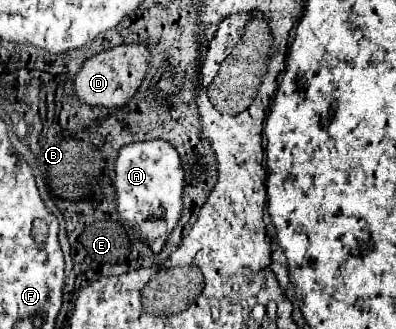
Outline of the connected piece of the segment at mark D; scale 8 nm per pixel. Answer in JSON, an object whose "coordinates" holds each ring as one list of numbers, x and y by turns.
{"coordinates":[[132,43,132,45,118,45,106,51,96,53,94,57,86,59,76,77,72,79,74,95,78,101,92,105,92,107,122,107,130,101,130,97,140,87,144,75,148,71,148,49,146,43]]}

